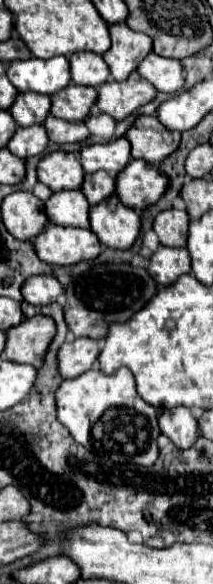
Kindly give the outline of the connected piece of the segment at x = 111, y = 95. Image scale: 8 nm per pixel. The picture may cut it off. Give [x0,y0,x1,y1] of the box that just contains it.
[96,71,158,121]

